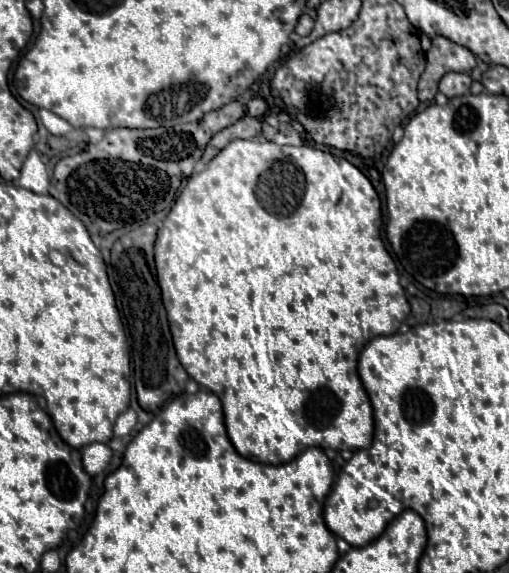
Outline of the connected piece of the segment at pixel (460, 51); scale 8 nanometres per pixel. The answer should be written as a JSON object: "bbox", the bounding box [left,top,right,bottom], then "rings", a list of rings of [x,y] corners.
{"bbox":[419,36,477,100],"rings":[[[435,36],[427,52],[427,68],[419,80],[419,100],[433,100],[437,94],[439,80],[447,72],[471,72],[477,66],[475,54],[465,46],[451,42],[449,38]]]}

